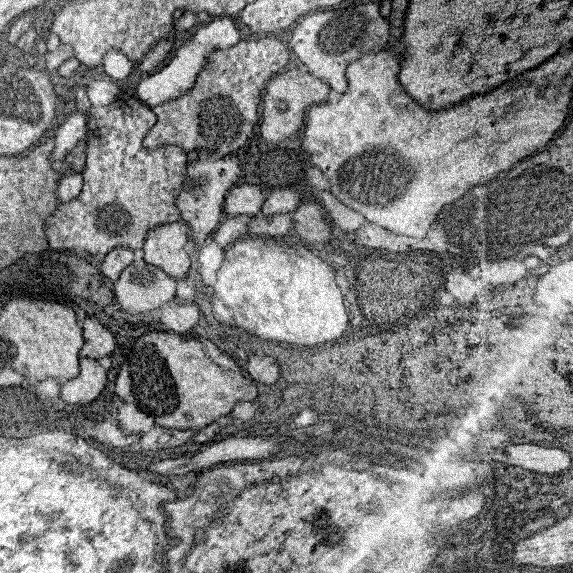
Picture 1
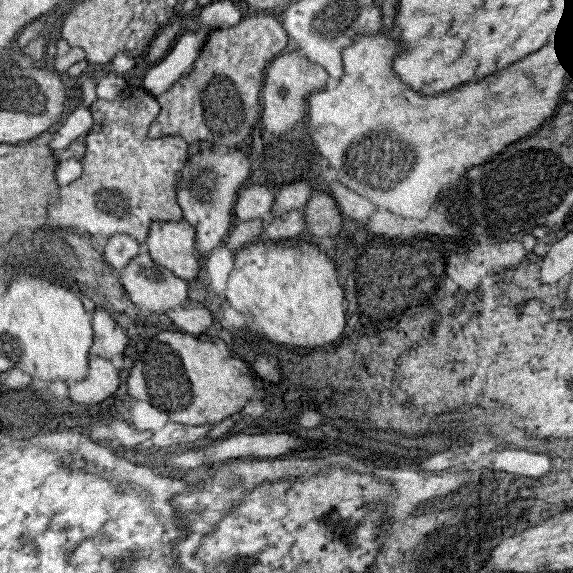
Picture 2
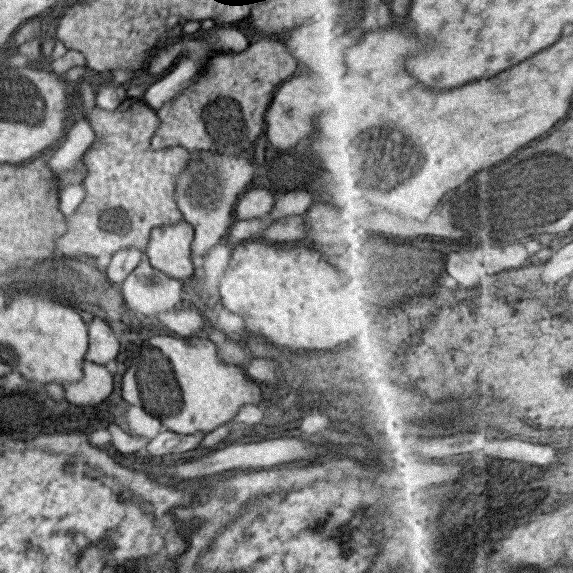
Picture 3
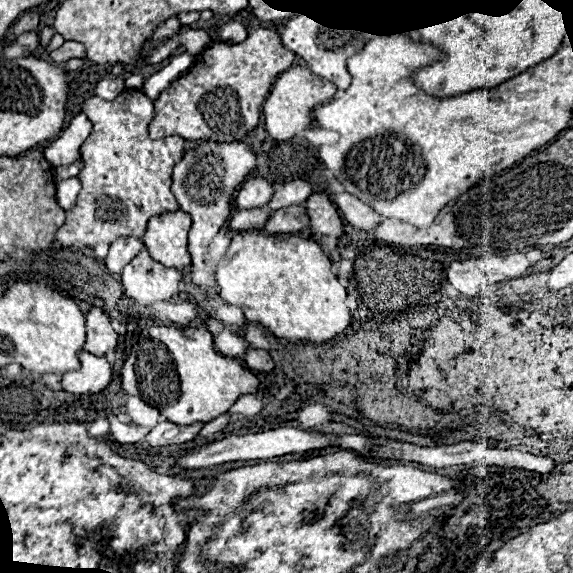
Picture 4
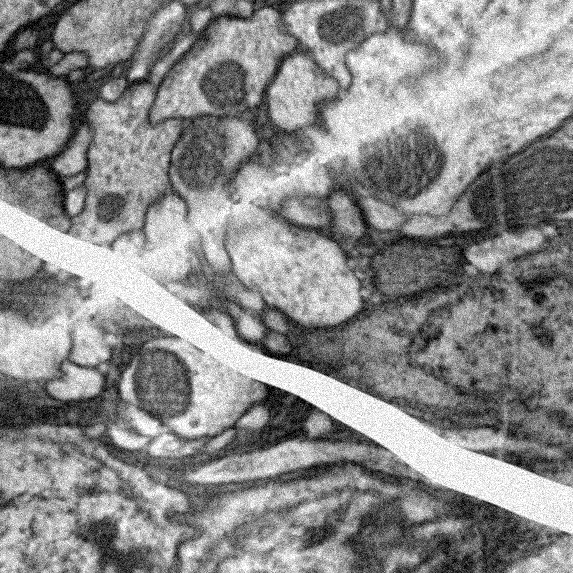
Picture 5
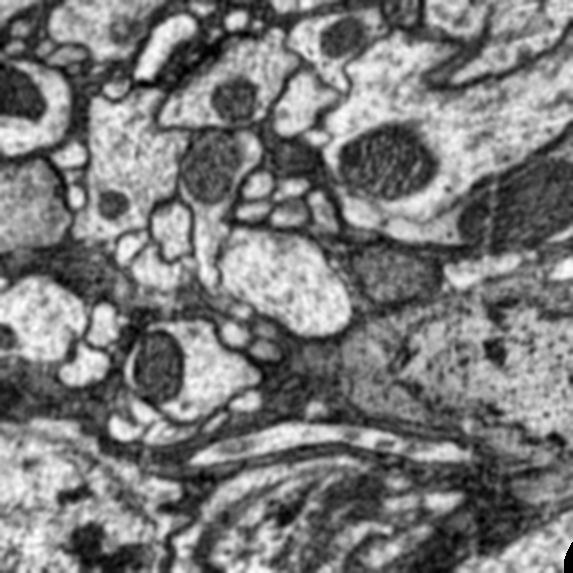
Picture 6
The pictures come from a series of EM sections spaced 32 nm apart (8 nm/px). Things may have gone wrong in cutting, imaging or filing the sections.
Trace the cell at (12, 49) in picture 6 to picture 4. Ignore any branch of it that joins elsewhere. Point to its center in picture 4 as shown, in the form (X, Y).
(29, 41)

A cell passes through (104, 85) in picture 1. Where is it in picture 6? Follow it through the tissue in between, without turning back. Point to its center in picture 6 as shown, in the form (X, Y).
(115, 89)

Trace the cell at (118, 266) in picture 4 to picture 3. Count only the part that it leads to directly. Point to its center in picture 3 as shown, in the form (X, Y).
(124, 264)

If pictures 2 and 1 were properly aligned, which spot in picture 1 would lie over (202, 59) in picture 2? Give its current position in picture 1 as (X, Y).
(199, 77)

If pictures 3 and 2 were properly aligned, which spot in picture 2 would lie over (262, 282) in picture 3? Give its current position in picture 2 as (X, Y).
(264, 282)

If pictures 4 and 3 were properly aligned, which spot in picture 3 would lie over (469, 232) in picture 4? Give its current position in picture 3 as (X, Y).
(467, 222)

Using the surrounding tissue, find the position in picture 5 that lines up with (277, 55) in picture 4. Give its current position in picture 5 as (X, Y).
(282, 36)

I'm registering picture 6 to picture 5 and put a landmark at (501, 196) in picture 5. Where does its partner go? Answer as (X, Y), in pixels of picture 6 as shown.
(494, 216)

